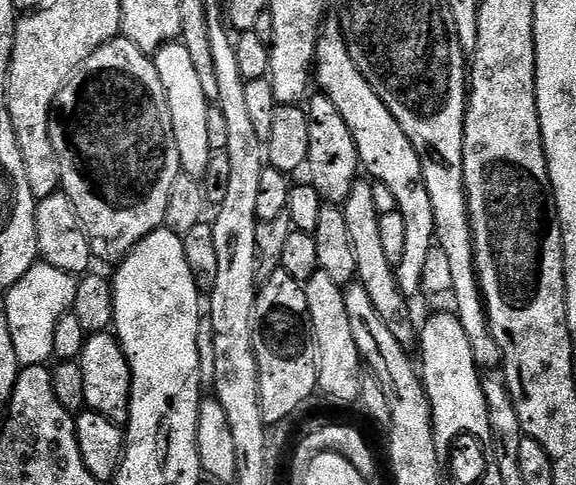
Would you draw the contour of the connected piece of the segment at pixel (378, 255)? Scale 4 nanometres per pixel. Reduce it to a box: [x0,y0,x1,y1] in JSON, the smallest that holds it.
[341,179,417,342]

